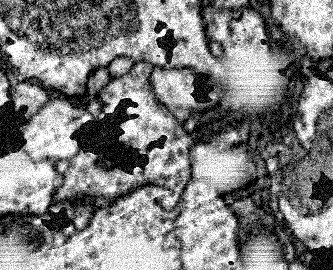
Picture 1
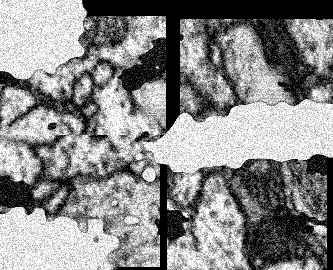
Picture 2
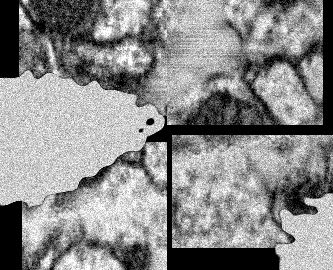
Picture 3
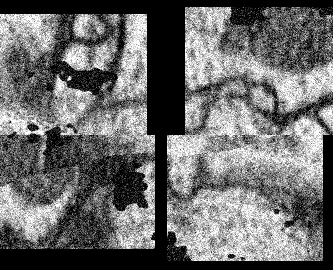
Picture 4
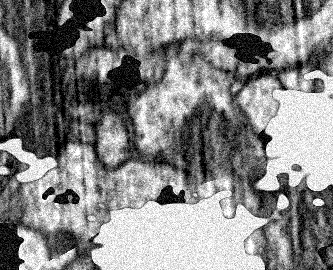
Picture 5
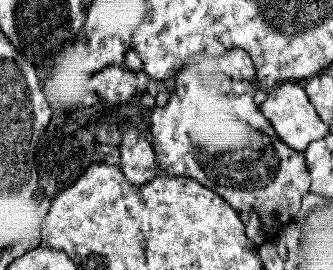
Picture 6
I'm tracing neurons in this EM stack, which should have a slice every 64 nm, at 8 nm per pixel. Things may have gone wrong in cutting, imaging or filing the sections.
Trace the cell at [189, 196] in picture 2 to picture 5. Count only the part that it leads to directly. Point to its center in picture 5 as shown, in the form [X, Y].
[112, 145]

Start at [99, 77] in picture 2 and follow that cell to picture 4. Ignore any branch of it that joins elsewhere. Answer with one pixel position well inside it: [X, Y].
[232, 88]

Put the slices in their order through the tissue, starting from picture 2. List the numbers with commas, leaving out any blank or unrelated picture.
2, 1, 4, 5, 6, 3

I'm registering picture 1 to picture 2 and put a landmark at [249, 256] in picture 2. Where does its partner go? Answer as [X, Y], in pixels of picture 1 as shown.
[234, 256]

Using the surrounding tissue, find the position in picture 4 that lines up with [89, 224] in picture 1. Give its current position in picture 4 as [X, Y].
[303, 220]

